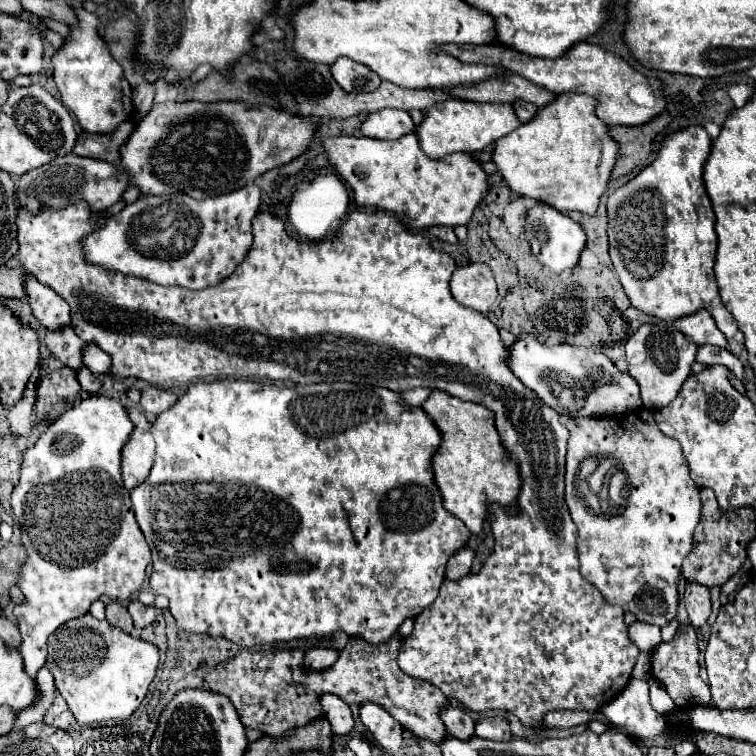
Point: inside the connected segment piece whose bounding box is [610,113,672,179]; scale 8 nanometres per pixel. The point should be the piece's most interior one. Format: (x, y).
(636, 146)

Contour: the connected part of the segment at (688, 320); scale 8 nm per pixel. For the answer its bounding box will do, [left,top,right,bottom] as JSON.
[674,309,726,349]

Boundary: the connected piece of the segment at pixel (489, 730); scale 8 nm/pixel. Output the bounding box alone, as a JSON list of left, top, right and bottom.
[476,717,512,741]

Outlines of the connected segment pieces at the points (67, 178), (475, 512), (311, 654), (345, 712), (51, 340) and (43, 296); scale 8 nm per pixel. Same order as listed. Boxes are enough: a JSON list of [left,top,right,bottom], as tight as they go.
[[16,153,128,215],[422,391,522,535],[304,649,338,671],[320,695,354,735],[44,327,84,369],[26,273,70,329]]

